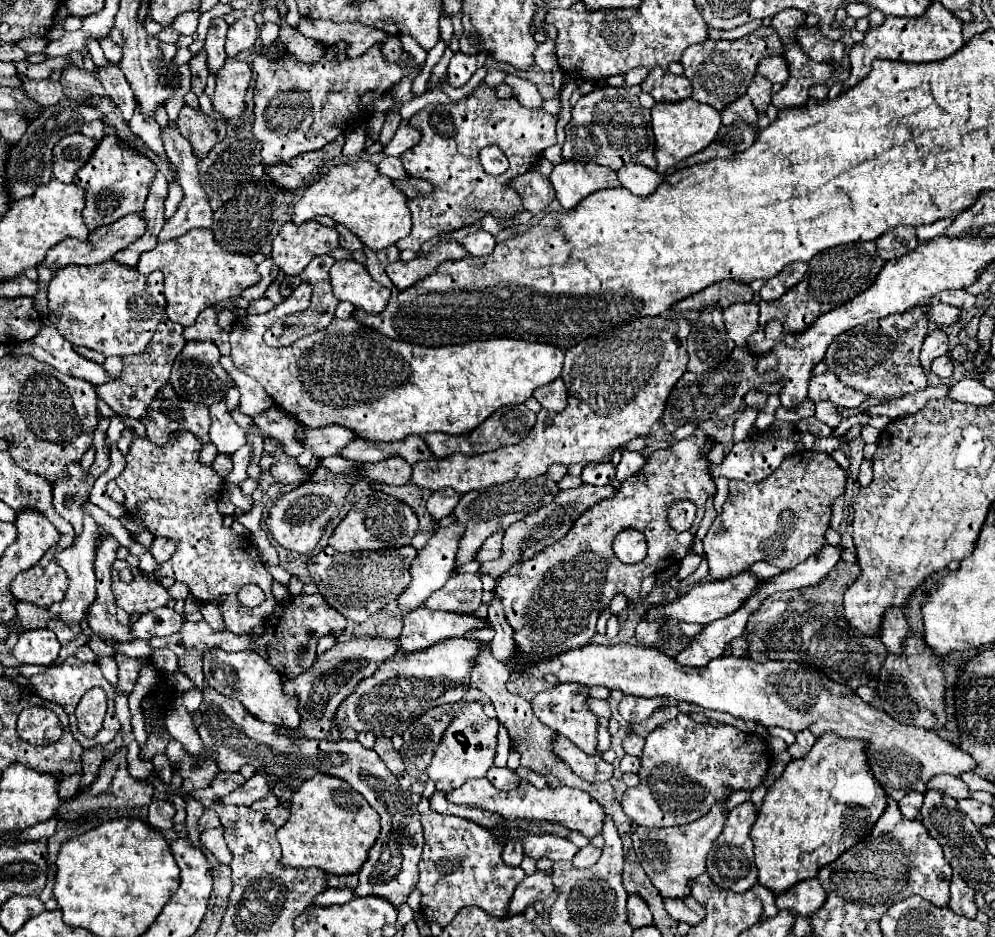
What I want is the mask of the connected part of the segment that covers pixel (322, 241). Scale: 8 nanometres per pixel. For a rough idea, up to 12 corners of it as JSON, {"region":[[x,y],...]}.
{"region":[[315,220],[287,222],[271,258],[297,276],[315,258],[339,246],[335,228]]}

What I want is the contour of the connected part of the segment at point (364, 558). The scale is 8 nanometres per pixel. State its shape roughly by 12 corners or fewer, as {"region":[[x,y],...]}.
{"region":[[413,546],[341,554],[307,570],[327,604],[365,622],[411,582]]}

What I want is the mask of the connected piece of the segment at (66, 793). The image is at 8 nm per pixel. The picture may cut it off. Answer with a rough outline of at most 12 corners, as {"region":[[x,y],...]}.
{"region":[[81,771],[61,780],[58,794],[61,800],[74,796],[81,780]]}

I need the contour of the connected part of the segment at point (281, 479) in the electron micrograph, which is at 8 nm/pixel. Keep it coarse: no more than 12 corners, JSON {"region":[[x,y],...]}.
{"region":[[275,456],[271,476],[279,484],[299,486],[311,474],[295,458]]}

